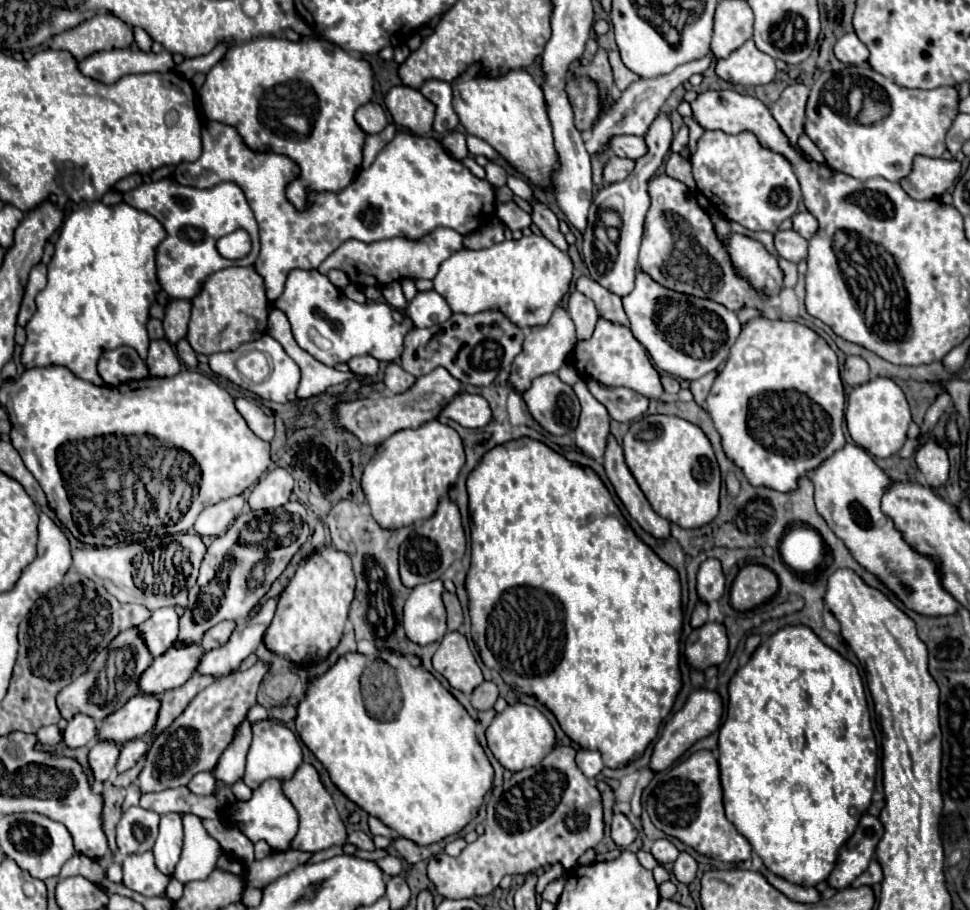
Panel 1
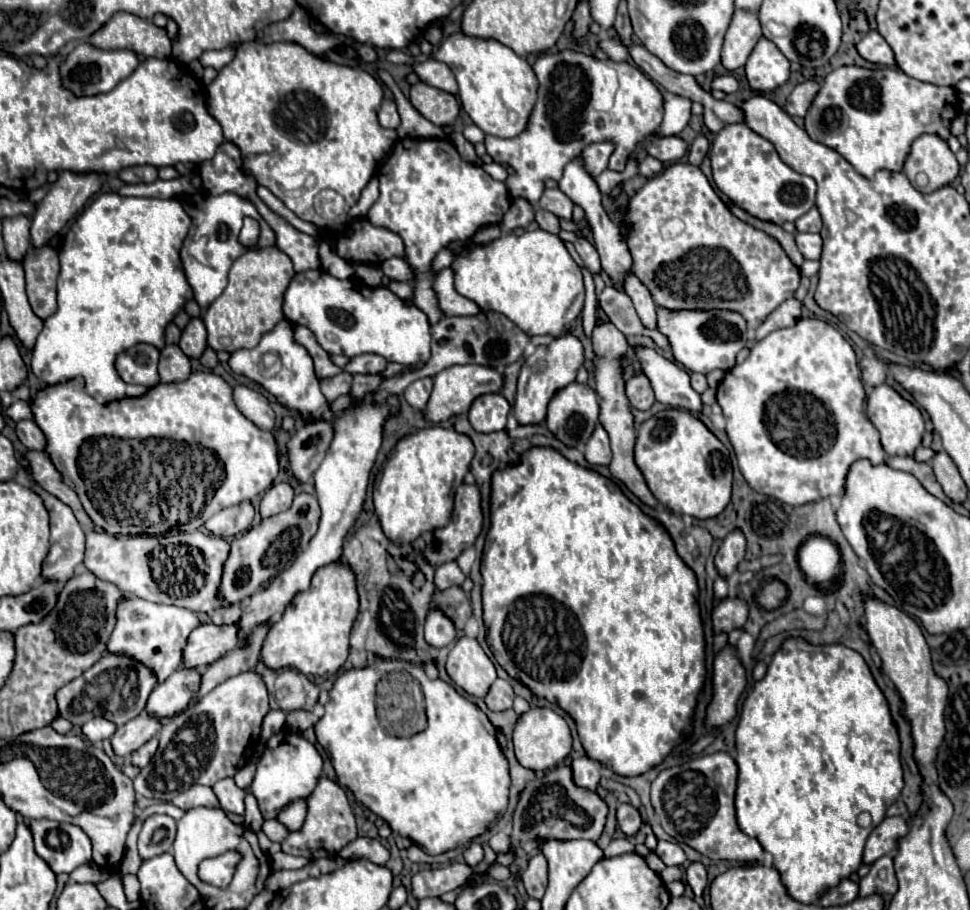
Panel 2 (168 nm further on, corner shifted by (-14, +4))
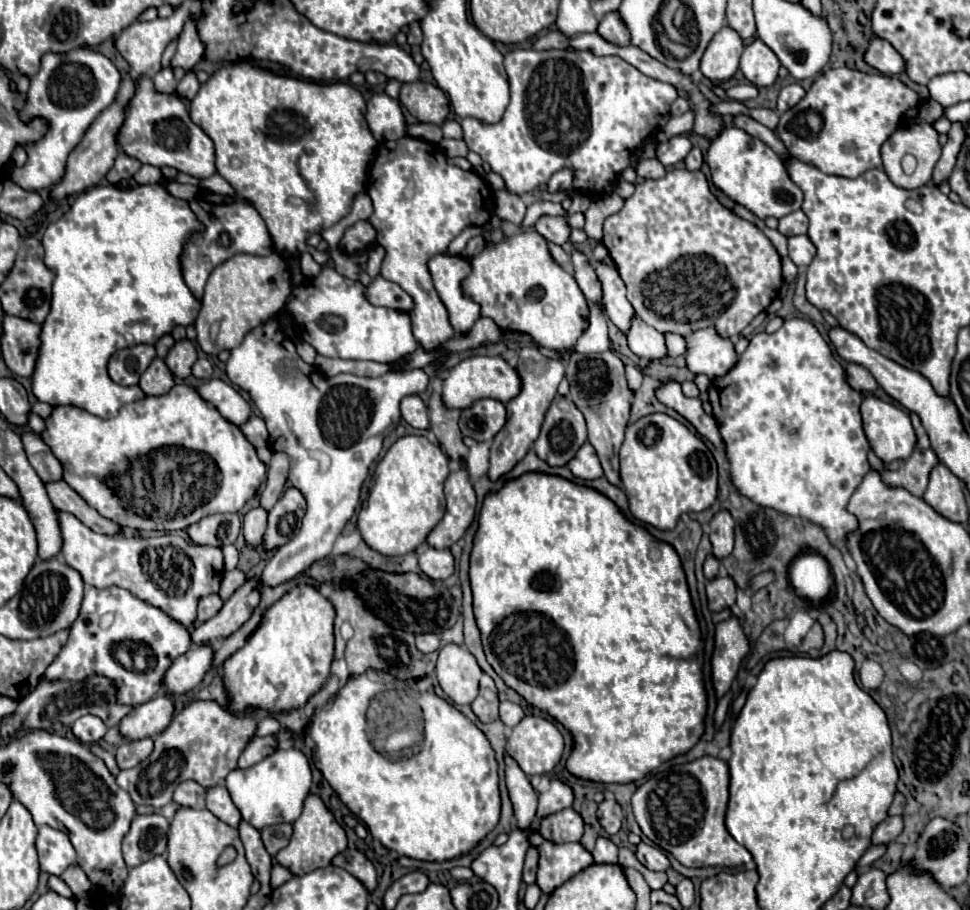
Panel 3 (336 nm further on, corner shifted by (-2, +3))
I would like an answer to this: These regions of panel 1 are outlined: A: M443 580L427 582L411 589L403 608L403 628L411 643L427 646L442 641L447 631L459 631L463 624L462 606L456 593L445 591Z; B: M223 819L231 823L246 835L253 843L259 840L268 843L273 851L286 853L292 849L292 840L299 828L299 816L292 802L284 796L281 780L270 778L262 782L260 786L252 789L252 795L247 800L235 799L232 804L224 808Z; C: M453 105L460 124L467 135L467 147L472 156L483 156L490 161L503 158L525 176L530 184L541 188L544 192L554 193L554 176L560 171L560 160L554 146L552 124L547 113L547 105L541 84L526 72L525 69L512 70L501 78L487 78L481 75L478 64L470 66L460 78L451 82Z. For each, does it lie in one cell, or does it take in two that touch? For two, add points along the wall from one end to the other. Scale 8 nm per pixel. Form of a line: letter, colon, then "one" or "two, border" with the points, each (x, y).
A: two, border (444, 590), (442, 601), (446, 610), (447, 630)
B: one
C: two, border (467, 135), (471, 134), (481, 137), (499, 156)

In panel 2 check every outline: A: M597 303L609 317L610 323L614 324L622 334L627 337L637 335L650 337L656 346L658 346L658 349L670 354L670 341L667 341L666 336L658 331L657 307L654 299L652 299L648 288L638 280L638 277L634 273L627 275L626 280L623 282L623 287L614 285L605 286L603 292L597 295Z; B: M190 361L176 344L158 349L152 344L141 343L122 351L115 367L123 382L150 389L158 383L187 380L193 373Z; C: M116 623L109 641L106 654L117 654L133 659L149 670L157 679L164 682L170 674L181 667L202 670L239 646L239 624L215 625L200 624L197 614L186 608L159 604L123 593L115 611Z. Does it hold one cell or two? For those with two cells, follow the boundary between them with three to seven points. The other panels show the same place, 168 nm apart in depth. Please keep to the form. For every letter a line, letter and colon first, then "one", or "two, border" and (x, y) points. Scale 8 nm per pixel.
A: two, border (623, 287), (623, 291), (631, 301), (639, 321), (649, 329), (657, 329)
B: two, border (161, 349), (156, 367), (160, 382)
C: two, border (201, 625), (198, 625), (186, 639), (182, 650), (183, 666)

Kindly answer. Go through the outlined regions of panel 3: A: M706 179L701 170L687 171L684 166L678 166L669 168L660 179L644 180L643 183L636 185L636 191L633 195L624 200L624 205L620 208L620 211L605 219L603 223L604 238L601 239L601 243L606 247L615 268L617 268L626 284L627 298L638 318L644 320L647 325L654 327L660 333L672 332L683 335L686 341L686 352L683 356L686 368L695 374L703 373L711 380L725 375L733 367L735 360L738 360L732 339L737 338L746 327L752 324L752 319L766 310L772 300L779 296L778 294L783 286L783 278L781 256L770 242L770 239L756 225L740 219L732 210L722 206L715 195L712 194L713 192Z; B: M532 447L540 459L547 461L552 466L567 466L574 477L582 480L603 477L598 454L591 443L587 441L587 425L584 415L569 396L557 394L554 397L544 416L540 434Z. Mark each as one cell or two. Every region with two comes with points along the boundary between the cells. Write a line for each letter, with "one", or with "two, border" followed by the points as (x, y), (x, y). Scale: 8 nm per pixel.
A: two, border (684, 336), (698, 327), (712, 325), (723, 336), (728, 336), (731, 339)
B: two, border (586, 439), (566, 463), (567, 465)

